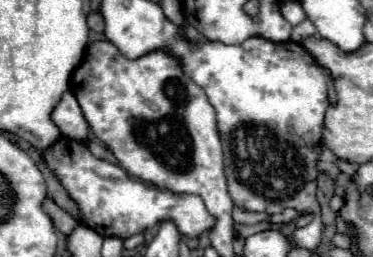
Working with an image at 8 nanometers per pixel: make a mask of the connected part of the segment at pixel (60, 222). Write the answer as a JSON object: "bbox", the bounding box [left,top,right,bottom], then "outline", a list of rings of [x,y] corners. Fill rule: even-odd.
{"bbox":[45,199,79,235],"outline":[[[47,199],[45,203],[45,211],[51,215],[51,219],[53,219],[53,223],[55,223],[55,227],[63,233],[63,235],[69,235],[79,223],[77,223],[77,219],[73,219],[71,215],[67,215],[63,209],[59,209],[51,199]]]}

